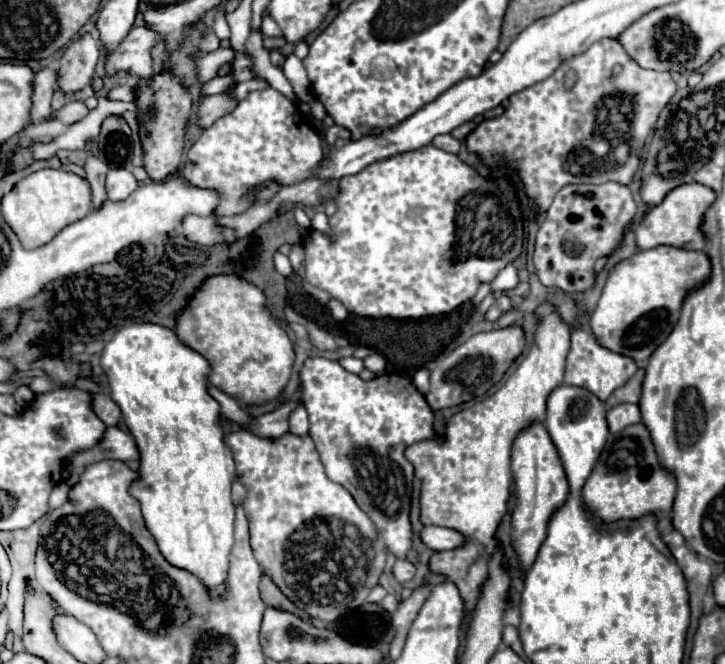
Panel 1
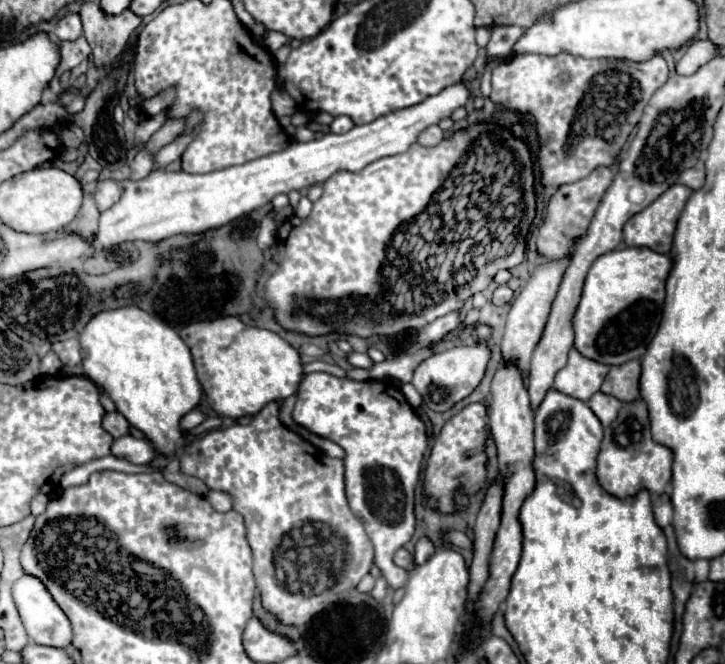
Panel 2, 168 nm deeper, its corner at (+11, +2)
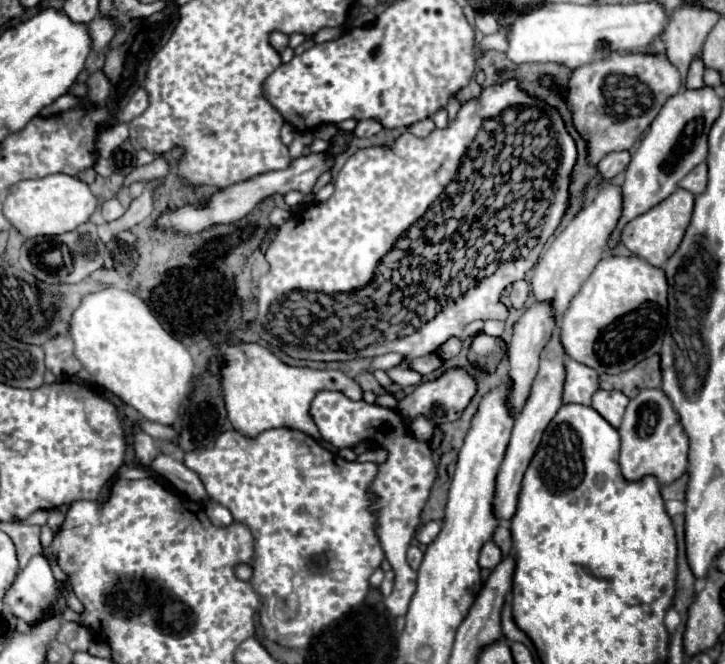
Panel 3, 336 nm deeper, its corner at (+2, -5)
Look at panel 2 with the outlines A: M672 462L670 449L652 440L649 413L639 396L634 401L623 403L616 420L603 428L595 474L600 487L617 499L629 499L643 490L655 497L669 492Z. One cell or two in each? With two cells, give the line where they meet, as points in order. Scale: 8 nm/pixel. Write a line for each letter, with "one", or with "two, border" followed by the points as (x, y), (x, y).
A: one

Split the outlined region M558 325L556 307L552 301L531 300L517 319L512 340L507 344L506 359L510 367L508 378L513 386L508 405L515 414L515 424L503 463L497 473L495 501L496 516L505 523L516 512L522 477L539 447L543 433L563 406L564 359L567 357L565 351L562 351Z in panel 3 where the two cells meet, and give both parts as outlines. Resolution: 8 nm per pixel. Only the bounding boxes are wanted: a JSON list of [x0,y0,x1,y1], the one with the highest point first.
[[506,301,559,413],[496,328,565,523]]

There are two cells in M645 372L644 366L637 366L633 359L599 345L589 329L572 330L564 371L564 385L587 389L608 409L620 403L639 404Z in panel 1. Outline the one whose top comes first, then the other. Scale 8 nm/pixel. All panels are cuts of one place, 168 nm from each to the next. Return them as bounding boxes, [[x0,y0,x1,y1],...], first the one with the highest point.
[[564,329,638,405],[606,366,646,408]]

